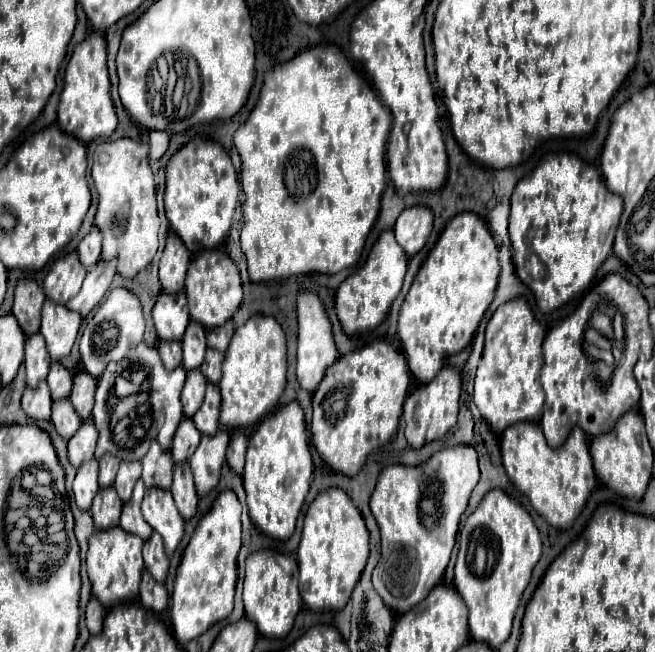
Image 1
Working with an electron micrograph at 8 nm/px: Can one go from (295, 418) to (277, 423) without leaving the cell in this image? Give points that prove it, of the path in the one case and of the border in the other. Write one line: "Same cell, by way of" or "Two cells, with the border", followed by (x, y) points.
Same cell, by way of (280, 418)

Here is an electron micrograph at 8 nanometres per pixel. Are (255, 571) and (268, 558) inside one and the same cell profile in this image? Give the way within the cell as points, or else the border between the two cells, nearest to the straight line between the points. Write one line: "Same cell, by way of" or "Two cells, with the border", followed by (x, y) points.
Same cell, by way of (261, 562)

